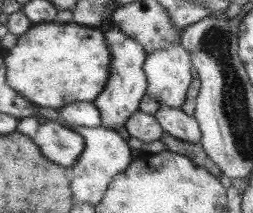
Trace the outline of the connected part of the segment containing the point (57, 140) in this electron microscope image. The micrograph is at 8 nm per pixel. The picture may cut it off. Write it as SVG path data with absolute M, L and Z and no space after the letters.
M39 114L20 120L18 132L34 138L42 154L67 169L77 164L85 149L85 139L73 127Z

